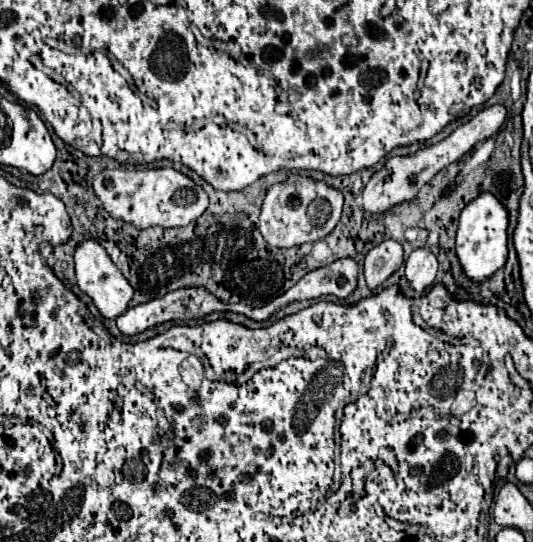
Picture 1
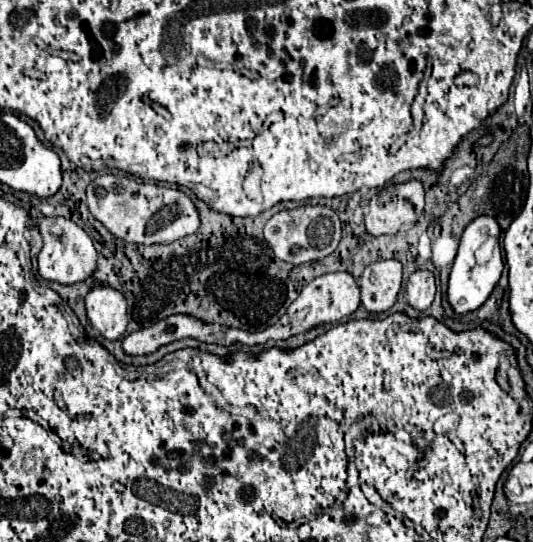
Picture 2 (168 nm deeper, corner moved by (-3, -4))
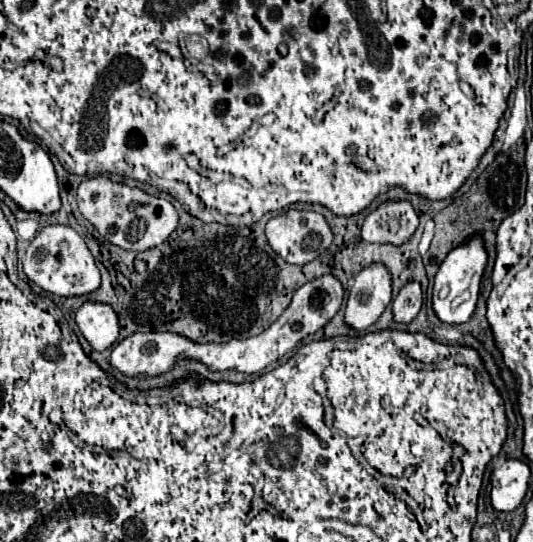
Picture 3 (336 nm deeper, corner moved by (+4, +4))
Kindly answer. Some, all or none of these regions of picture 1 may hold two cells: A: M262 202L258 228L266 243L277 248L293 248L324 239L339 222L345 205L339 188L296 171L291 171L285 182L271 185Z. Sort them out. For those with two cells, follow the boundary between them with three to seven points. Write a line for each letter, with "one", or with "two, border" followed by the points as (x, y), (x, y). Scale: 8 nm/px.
A: one

